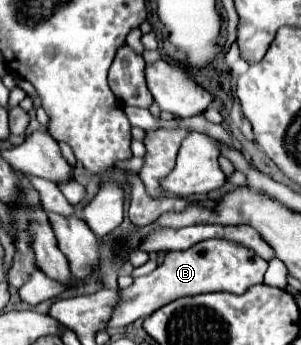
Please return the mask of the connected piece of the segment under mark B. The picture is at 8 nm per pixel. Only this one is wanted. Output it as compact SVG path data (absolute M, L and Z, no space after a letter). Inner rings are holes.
M206 239L192 245L186 251L168 251L164 255L164 263L158 265L150 275L134 279L128 289L122 289L122 307L114 311L114 319L110 319L108 327L124 327L134 323L136 319L144 319L162 305L176 301L178 297L212 293L212 291L228 291L228 293L246 293L252 285L262 283L268 263L254 255L248 247L224 241L224 239Z

